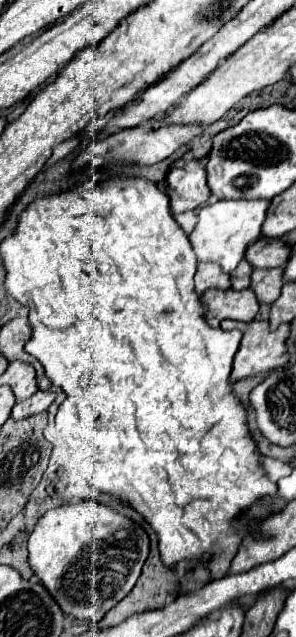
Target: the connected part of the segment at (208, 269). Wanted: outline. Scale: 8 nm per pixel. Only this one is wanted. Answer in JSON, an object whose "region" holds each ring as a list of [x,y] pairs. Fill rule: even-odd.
{"region":[[[199,263],[197,273],[195,273],[195,291],[203,293],[207,289],[229,289],[231,281],[229,275],[223,273],[223,269],[219,269],[219,265],[211,265],[211,263]]]}

